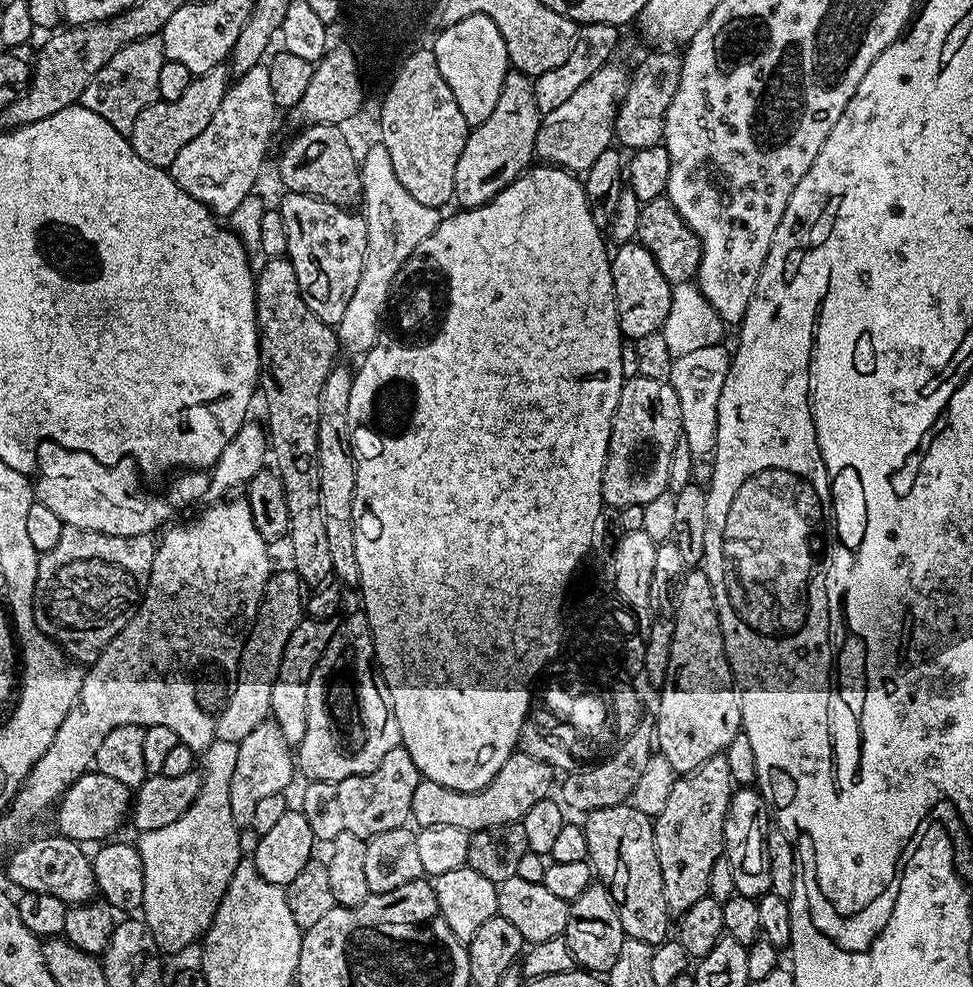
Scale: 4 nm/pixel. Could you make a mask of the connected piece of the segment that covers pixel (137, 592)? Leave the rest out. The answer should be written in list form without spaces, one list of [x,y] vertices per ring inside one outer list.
[[[65,527],[62,538],[58,538],[58,546],[54,550],[43,553],[38,561],[38,578],[34,582],[34,598],[32,599],[32,609],[34,610],[34,622],[40,627],[41,632],[45,632],[52,641],[59,644],[60,651],[65,657],[79,662],[84,666],[91,666],[100,652],[111,642],[114,637],[132,620],[140,603],[144,600],[144,591],[148,589],[150,582],[150,570],[154,566],[154,554],[156,553],[157,541],[151,535],[147,536],[111,536],[101,532],[91,532],[90,530],[78,530],[77,528]]]

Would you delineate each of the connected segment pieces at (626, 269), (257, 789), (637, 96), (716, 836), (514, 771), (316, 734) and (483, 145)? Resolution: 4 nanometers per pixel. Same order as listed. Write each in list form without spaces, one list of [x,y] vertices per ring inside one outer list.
[[[633,242],[619,245],[611,253],[610,259],[616,317],[621,337],[625,341],[635,342],[645,334],[661,331],[666,322],[666,314],[670,314],[672,285],[666,282],[666,278],[662,278],[662,270],[658,270],[658,262],[654,262],[654,254],[650,254],[646,246]]]
[[[267,718],[238,743],[238,763],[234,766],[234,778],[230,778],[230,814],[234,814],[236,825],[251,825],[260,799],[288,790],[292,772],[294,776],[293,749],[282,738],[282,730],[277,724]]]
[[[652,50],[652,53],[628,77],[628,88],[616,109],[616,130],[614,140],[617,145],[625,144],[628,150],[652,148],[664,139],[666,110],[674,102],[674,90],[678,90],[681,57],[672,50]]]
[[[721,754],[693,772],[677,775],[666,807],[654,817],[658,866],[662,870],[666,906],[673,917],[683,916],[698,898],[708,895],[710,870],[714,870],[716,859],[724,855],[724,823],[733,791],[730,766]]]
[[[515,751],[502,770],[494,774],[494,778],[477,792],[459,792],[450,790],[446,786],[438,786],[438,782],[430,782],[423,778],[414,786],[414,798],[410,798],[411,819],[417,820],[420,828],[426,826],[459,826],[469,834],[490,830],[494,826],[503,824],[515,824],[523,821],[526,810],[534,806],[534,802],[542,802],[549,799],[554,788],[553,768],[546,762],[542,762],[533,756],[527,756],[525,752]]]
[[[363,611],[352,612],[343,621],[337,623],[334,638],[330,638],[330,646],[318,658],[314,666],[314,674],[310,674],[308,683],[308,717],[306,718],[306,738],[298,746],[298,772],[314,780],[341,780],[351,776],[361,776],[390,750],[401,747],[398,722],[394,718],[390,701],[385,689],[378,683],[378,665],[376,651],[372,641],[372,631],[368,625],[368,618]]]
[[[509,70],[502,78],[502,90],[490,118],[469,131],[458,166],[454,166],[454,200],[461,209],[490,202],[490,198],[506,190],[533,163],[542,114],[534,102],[532,82],[533,77],[525,72]]]

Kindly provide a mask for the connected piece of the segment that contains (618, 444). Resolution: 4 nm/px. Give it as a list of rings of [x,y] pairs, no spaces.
[[[642,375],[627,377],[614,410],[608,457],[602,474],[604,504],[613,504],[613,509],[619,510],[644,505],[658,498],[658,494],[667,492],[670,458],[674,458],[674,446],[682,439],[683,427],[680,395],[668,380]]]

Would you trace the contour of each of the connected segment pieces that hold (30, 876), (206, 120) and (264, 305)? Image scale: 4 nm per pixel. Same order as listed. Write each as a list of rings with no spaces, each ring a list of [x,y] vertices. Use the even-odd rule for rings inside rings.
[[[59,834],[51,835],[40,836],[37,840],[30,841],[29,844],[21,843],[7,857],[9,882],[17,884],[20,892],[54,894],[54,898],[58,898],[63,904],[69,906],[86,904],[90,900],[97,899],[92,856],[84,853],[80,849],[83,847],[77,841]]]
[[[219,64],[214,66],[214,70],[206,70],[206,74],[194,76],[189,88],[182,93],[182,98],[177,98],[174,102],[159,99],[146,106],[146,110],[134,118],[130,133],[134,154],[138,154],[142,162],[150,162],[150,166],[171,169],[174,158],[178,158],[178,150],[194,142],[194,138],[198,138],[198,134],[210,126],[210,118],[214,118],[218,106],[222,106],[222,98],[228,93],[229,87],[229,69],[224,64]]]
[[[274,256],[263,261],[265,264],[259,265],[256,277],[256,329],[260,335],[260,379],[258,381],[259,391],[264,392],[264,400],[268,403],[268,420],[266,419],[266,431],[270,441],[270,456],[274,461],[275,471],[280,473],[282,478],[282,486],[286,490],[286,508],[290,510],[290,526],[286,537],[286,545],[292,551],[291,571],[295,572],[300,578],[301,585],[307,586],[309,589],[315,590],[323,584],[329,583],[333,579],[332,563],[330,562],[330,545],[326,538],[326,518],[322,518],[322,494],[318,494],[318,418],[320,417],[320,395],[322,394],[322,386],[326,382],[326,378],[330,374],[330,370],[337,363],[336,352],[338,353],[338,332],[333,325],[322,322],[322,318],[318,318],[318,314],[314,314],[314,310],[310,310],[310,306],[306,306],[306,302],[302,298],[302,290],[298,286],[298,274],[294,274],[294,266],[292,261],[283,256]]]

